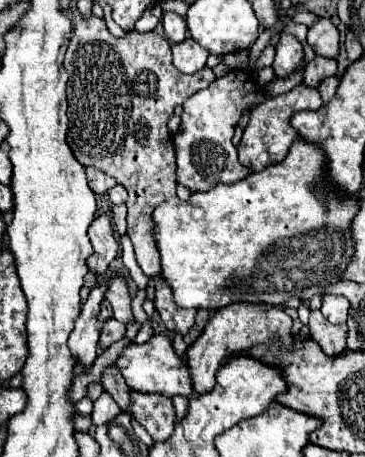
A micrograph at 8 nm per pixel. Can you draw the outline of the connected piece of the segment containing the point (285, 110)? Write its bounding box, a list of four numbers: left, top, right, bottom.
[238,84,322,172]

